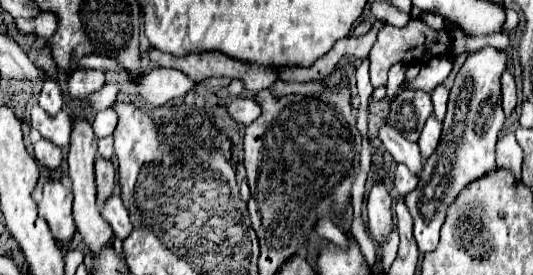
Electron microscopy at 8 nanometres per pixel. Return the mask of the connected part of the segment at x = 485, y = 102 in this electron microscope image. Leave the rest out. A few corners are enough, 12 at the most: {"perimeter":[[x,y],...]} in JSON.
{"perimeter":[[509,58],[453,80],[439,146],[405,196],[423,254],[461,188],[495,170]]}

